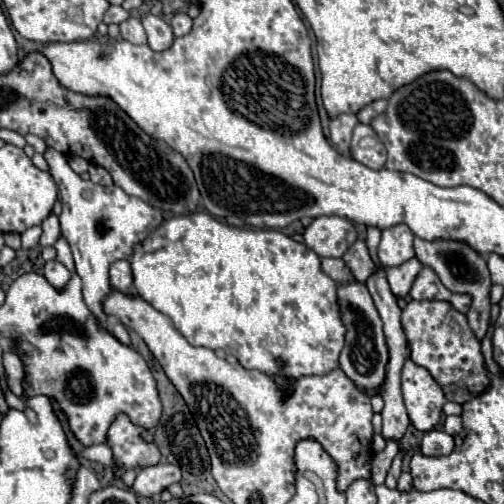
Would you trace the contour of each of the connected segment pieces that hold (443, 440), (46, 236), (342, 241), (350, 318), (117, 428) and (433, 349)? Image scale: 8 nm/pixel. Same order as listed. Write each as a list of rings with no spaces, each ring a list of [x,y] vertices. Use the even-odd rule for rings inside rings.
[[[429,430],[421,440],[421,454],[425,454],[425,456],[451,454],[453,448],[455,448],[453,438],[443,430]]]
[[[51,214],[45,222],[43,222],[43,236],[41,236],[41,246],[53,246],[61,236],[61,228],[59,228],[59,218],[55,214]]]
[[[317,216],[303,232],[305,244],[321,258],[343,256],[357,240],[355,226],[341,216]]]
[[[361,282],[341,284],[339,286],[339,308],[341,308],[341,320],[347,326],[345,346],[339,356],[339,364],[343,372],[369,396],[381,390],[381,384],[385,380],[385,364],[389,360],[389,350],[383,336],[383,324],[381,318],[373,306],[373,300],[369,296],[369,290]]]
[[[117,414],[113,424],[107,430],[105,444],[111,448],[115,462],[119,462],[119,468],[113,468],[113,474],[121,478],[129,468],[145,468],[155,466],[161,460],[161,452],[153,442],[145,442],[141,438],[143,428],[133,424],[127,414]]]
[[[411,300],[403,308],[401,326],[407,336],[409,358],[435,378],[447,400],[465,404],[491,384],[485,358],[481,354],[481,342],[473,336],[467,316],[457,312],[453,304],[445,300]]]

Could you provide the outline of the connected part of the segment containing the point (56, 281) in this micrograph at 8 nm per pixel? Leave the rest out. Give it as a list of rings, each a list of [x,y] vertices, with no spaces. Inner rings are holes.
[[[51,260],[51,262],[45,264],[45,278],[47,278],[47,282],[49,282],[53,288],[63,290],[65,284],[69,282],[69,278],[71,278],[71,272],[69,272],[61,262]]]

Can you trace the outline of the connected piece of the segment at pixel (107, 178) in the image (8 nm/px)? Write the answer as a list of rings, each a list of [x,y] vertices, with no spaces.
[[[90,164],[88,174],[90,176],[90,180],[94,183],[101,184],[103,186],[111,186],[114,184],[109,172],[104,168],[101,168],[101,166],[97,166],[97,164]]]

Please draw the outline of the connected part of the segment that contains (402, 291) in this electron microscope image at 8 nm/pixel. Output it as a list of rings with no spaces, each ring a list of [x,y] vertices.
[[[417,258],[407,260],[401,266],[393,266],[393,268],[385,268],[387,274],[387,282],[393,290],[395,296],[407,296],[407,292],[411,290],[411,284],[415,280],[415,276],[421,270],[421,262]]]

